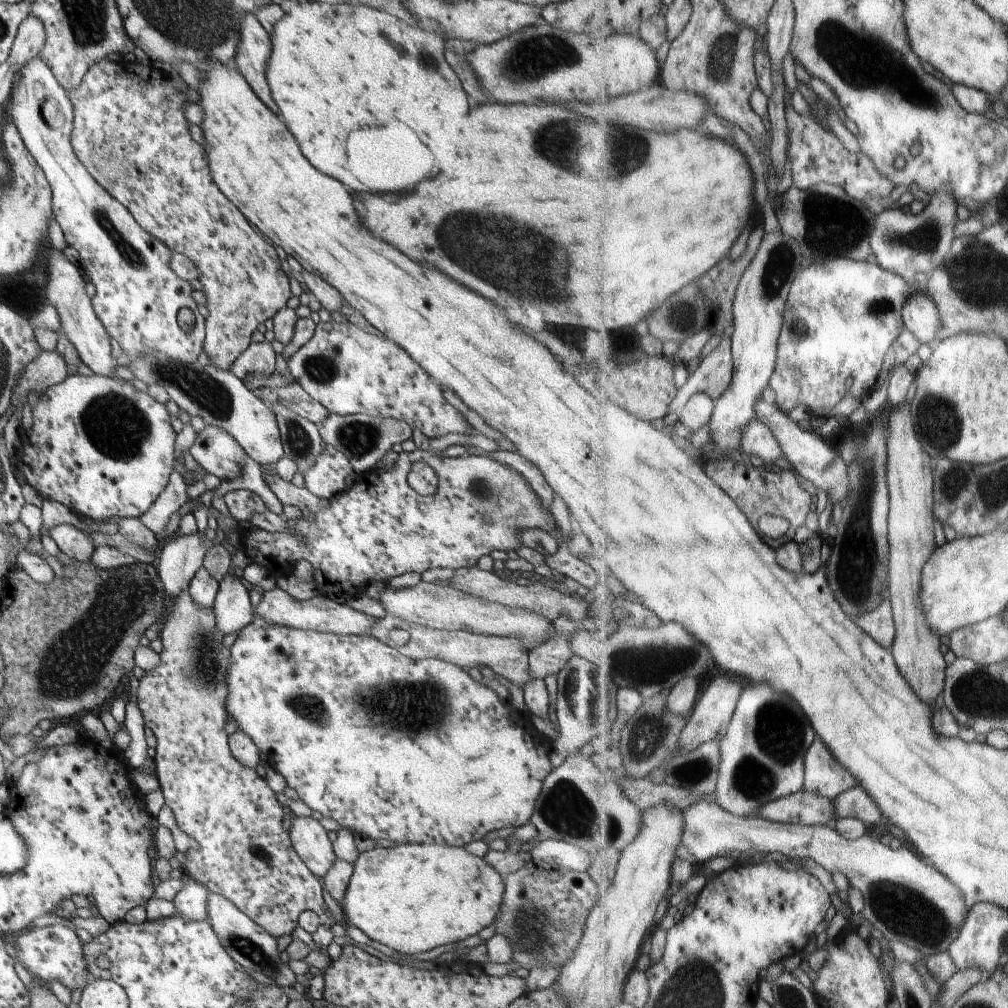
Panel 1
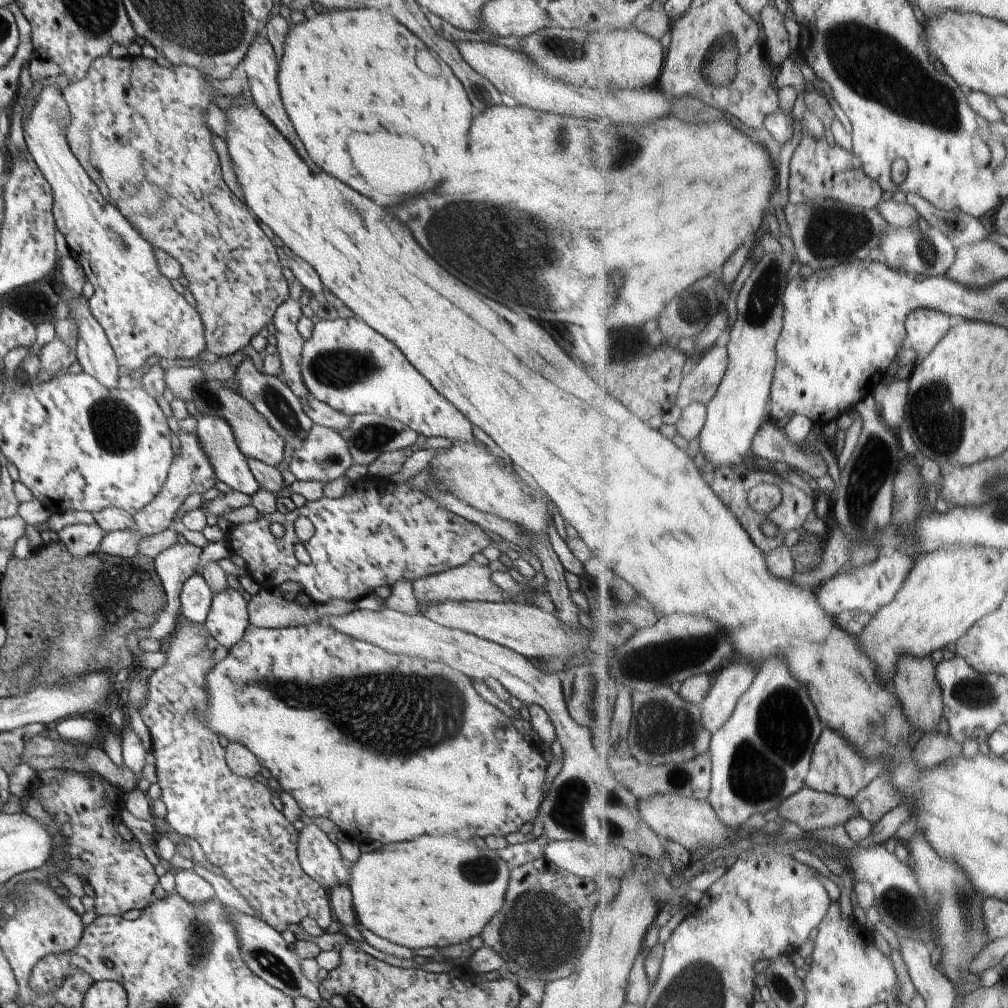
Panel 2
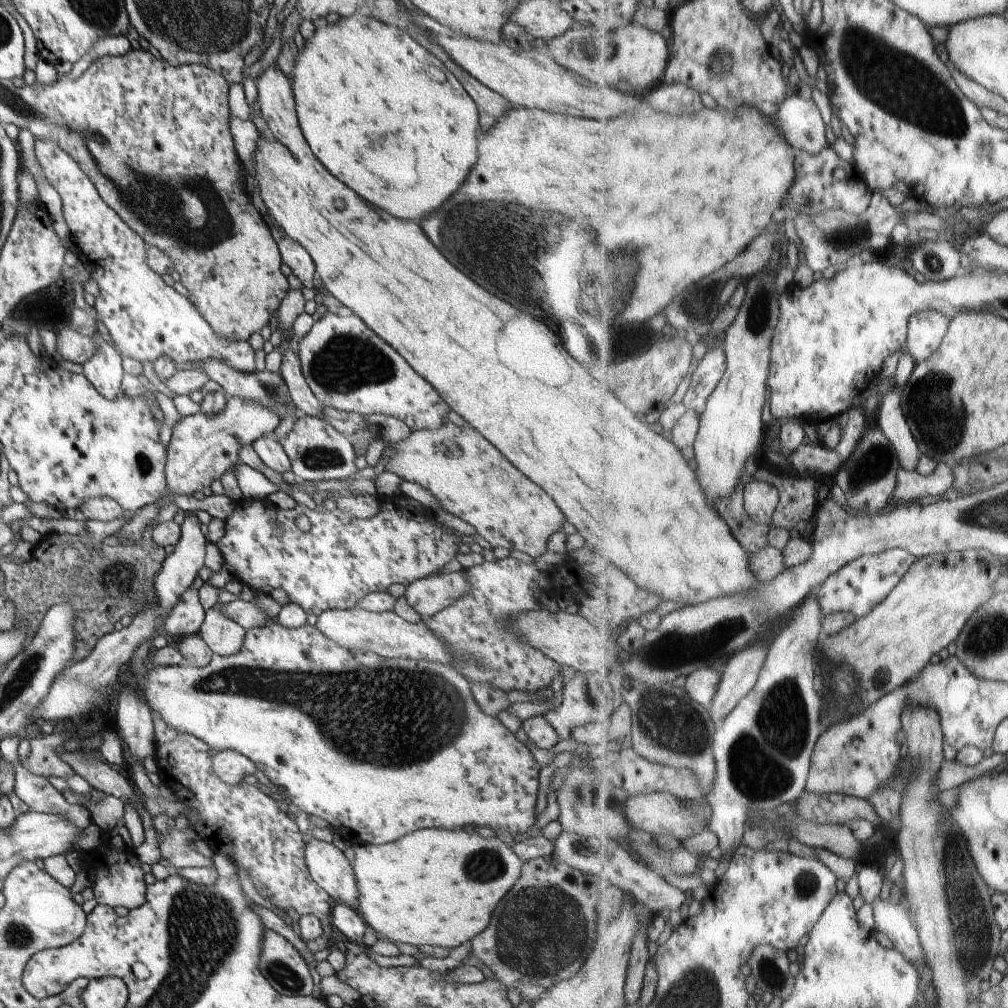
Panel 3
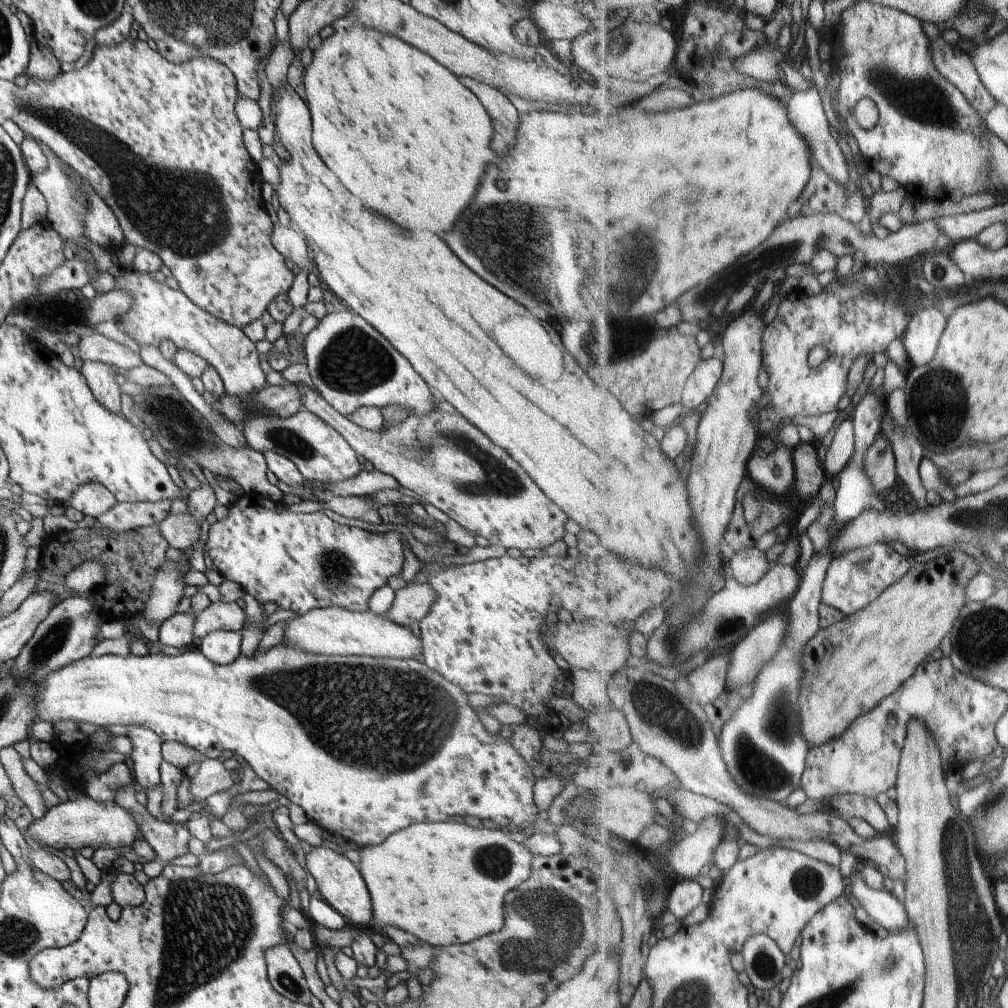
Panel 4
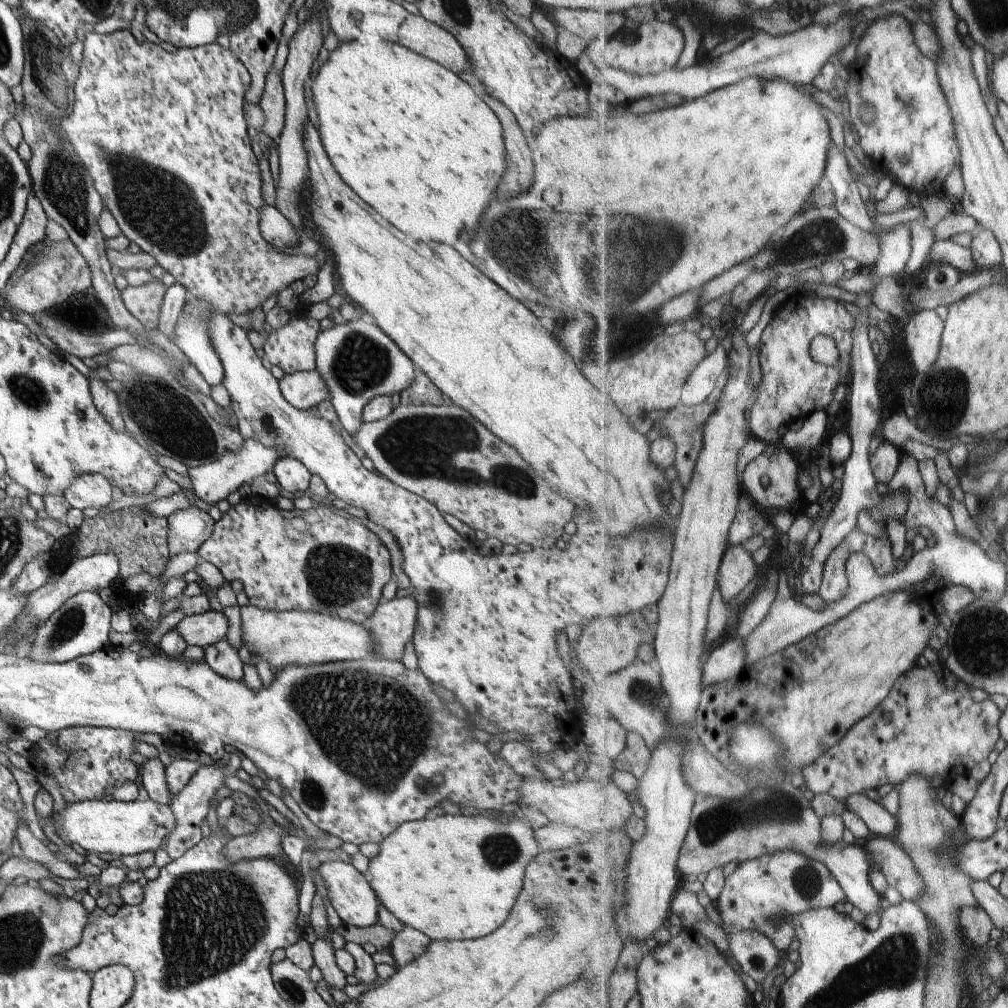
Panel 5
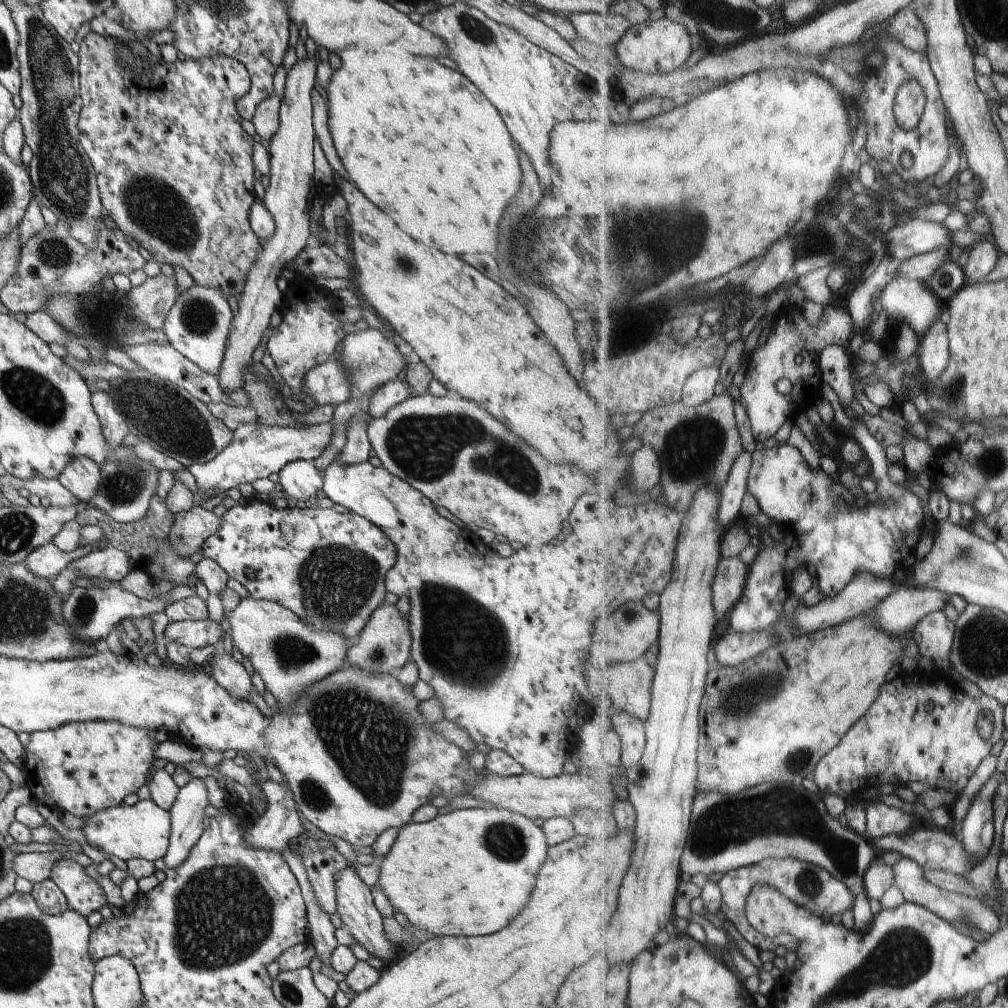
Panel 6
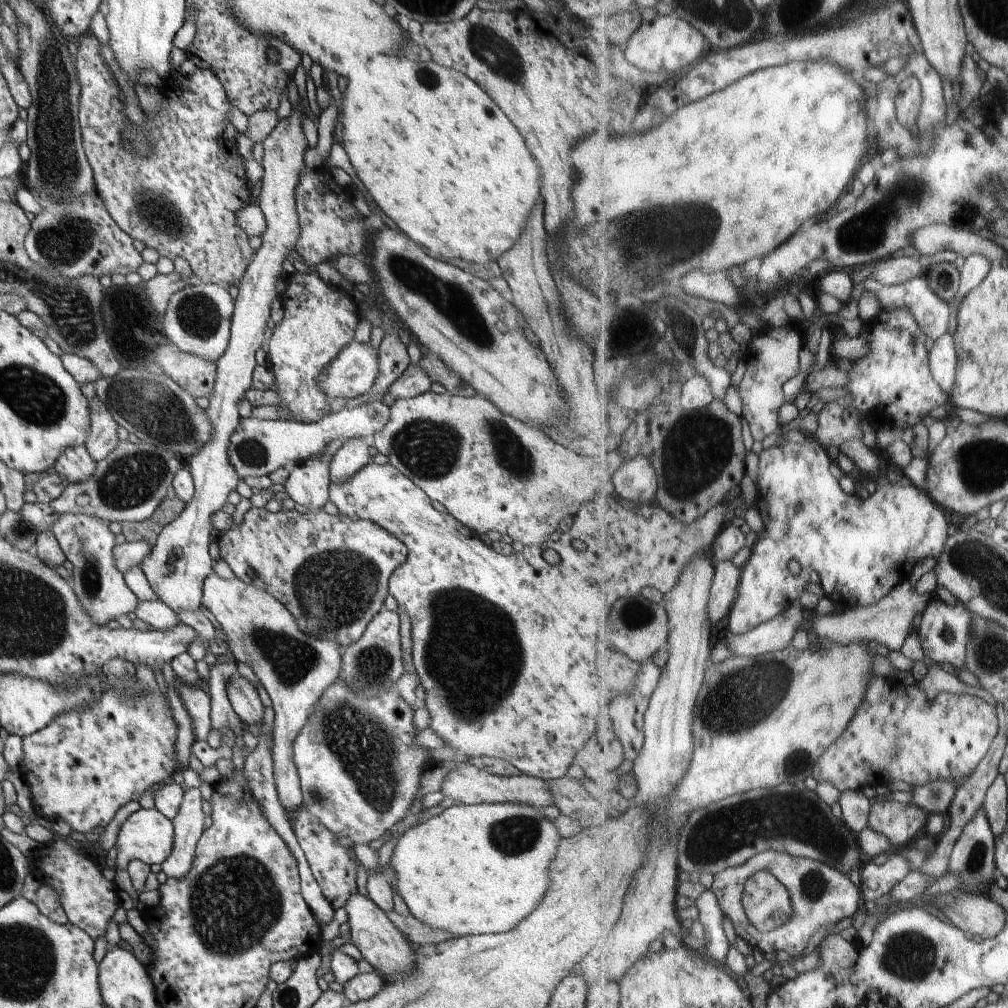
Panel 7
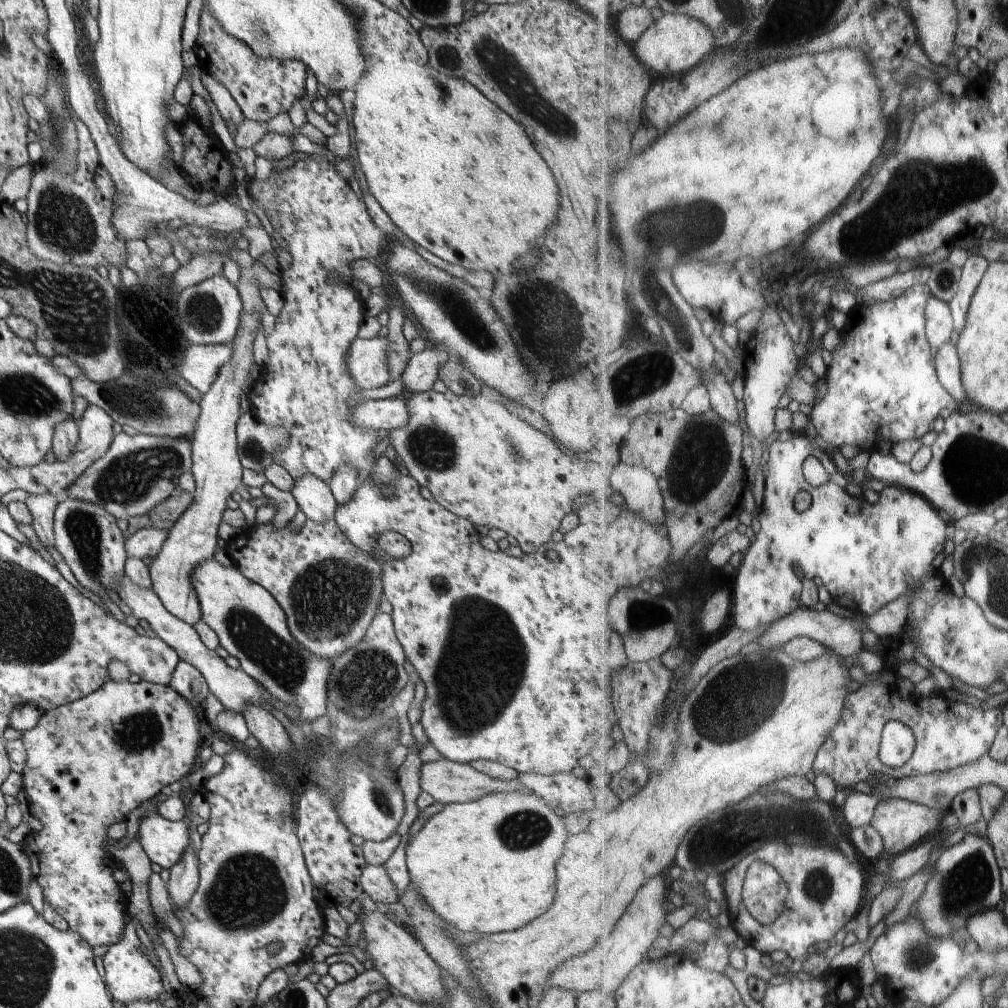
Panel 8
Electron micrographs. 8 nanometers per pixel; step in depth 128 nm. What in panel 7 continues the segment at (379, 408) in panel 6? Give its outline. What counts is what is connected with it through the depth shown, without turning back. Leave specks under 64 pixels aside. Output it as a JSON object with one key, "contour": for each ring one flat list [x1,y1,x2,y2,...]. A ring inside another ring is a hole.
{"contour":[[419,363,410,364,406,372,397,378,389,388,388,400,409,399,430,391,432,380,420,368]]}

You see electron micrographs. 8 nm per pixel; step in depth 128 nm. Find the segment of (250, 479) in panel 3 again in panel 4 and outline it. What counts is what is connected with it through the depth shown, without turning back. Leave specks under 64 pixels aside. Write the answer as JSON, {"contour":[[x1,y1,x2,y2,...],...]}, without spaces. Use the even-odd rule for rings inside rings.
{"contour":[[376,469,373,471,362,470,354,478,346,480,346,482,322,484,322,482,305,479,304,484,302,484,302,490,307,488,322,497,325,497,325,491,326,497,330,495,332,497,351,497,368,496,380,490,399,490,401,487,393,476,384,474]]}

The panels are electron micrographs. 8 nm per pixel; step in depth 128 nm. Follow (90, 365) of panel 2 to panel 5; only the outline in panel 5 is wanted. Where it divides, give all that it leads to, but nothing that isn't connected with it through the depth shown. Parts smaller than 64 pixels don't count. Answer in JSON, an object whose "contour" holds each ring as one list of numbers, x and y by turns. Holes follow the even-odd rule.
{"contour":[[90,376,88,380,90,381,90,394,98,412,106,418,116,432,124,432,124,422,120,415,120,401,116,392,107,385,107,380,104,378]]}

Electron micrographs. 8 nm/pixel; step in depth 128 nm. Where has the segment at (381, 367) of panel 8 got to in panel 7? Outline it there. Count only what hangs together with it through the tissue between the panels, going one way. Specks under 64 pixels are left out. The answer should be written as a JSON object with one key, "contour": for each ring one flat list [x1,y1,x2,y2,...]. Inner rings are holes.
{"contour":[[353,340,324,368,324,372,318,376,318,384,328,400,338,397,354,399,366,394,372,388,376,376,378,376,377,351,372,346,368,346,368,343,358,343]]}

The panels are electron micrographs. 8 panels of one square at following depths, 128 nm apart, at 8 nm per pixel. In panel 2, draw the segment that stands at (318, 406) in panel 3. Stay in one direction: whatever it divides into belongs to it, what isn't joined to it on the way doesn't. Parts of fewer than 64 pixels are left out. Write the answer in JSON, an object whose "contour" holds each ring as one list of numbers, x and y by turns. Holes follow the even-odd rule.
{"contour":[[289,297,276,311,273,323,276,327,277,353,280,355,282,372,279,378,290,388,301,404,309,396,301,376,301,349,303,339,297,330,297,323,303,316,301,303]]}

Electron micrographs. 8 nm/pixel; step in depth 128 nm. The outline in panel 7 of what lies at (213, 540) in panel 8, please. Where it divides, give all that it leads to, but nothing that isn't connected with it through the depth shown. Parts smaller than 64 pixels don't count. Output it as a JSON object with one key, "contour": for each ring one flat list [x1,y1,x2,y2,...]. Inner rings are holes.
{"contour":[[298,96,297,108,292,106,292,110,298,110,297,115,284,120,278,119,278,124,271,134,264,140,264,156,261,163,264,168,264,176,262,177,260,196,256,199,256,203,260,206,262,214,265,216,266,228,265,232,261,236,261,246,254,252,253,258,247,269,245,270,242,280,240,280,238,287,239,293,234,302,233,314,231,316,231,335,224,351,224,354,220,357,217,362,216,378,214,381,214,388,212,389,212,396,209,398,210,404,208,404,208,420,212,424,212,436,210,436,210,442,206,442,200,452,196,452,192,458,187,460,187,465,192,474,192,478,195,484,195,495,191,501,185,505,182,512,173,520,158,536,154,542,150,554,142,560,140,568,146,575,152,590,156,592,158,599,164,604,167,604,175,613,180,610,198,610,202,604,204,582,206,578,213,573,212,558,210,558,210,544,213,537,217,534,214,532,214,526,212,526,212,516,222,511,222,506,228,500,228,494,232,490,236,490,238,486,238,474,234,470,234,466,230,464,230,458,228,458,228,444,230,442,230,436,232,432,236,430,236,426,240,422,240,414,238,413,238,400,244,398,244,394,248,390,253,388,252,374,254,368,256,368,256,350,262,346,264,342,264,332,268,328,268,322,270,320,270,308,274,299,280,299,280,294,276,290,276,282,280,276,287,276,288,265,287,257,288,254,296,248,296,242,298,242,298,235,300,232,299,222,297,218,296,210,296,186,298,186,298,180,300,180,300,172,311,172,312,170,306,167,304,161,304,154,310,149,310,144,304,136,304,126,302,126,302,120,309,118,308,112,303,102,303,97]]}

